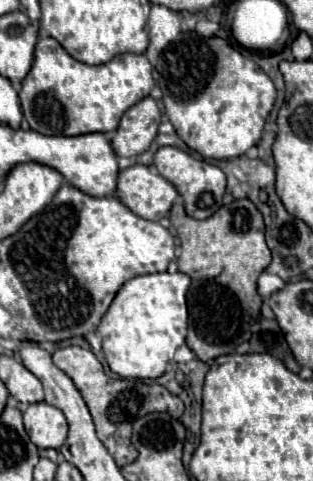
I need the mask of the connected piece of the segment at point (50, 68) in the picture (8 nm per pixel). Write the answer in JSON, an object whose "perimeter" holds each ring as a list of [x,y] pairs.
{"perimeter":[[[41,38],[35,46],[35,62],[31,72],[23,80],[23,88],[19,92],[21,110],[31,130],[41,132],[45,136],[79,136],[91,132],[113,132],[125,114],[135,102],[149,96],[155,80],[151,76],[151,62],[145,54],[119,54],[107,64],[89,66],[65,52],[65,48],[53,38]]]}

